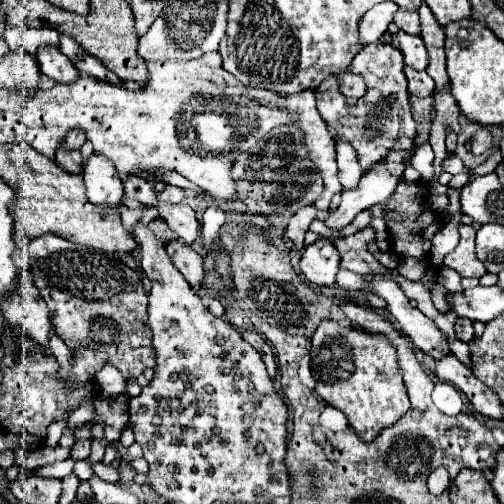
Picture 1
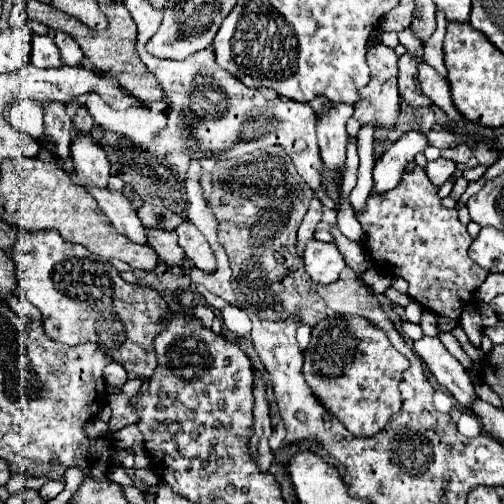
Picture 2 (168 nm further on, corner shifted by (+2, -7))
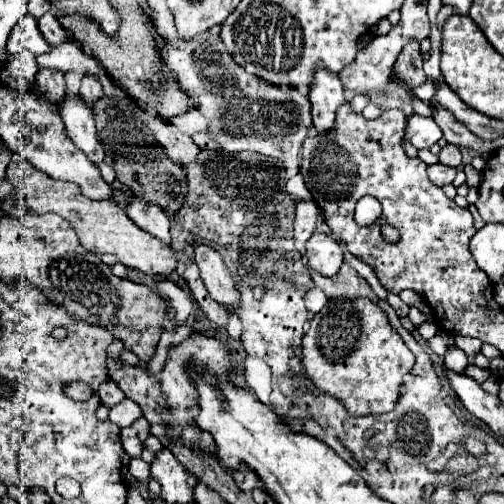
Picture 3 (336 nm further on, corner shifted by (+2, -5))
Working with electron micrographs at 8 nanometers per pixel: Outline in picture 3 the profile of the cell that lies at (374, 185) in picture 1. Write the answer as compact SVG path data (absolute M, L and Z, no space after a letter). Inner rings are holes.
M418 114L408 118L404 138L412 142L416 148L430 148L440 140L440 136L440 128L432 118L422 118Z

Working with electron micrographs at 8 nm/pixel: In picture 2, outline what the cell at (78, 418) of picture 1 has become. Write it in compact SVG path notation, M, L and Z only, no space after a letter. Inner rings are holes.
M14 474L14 476L10 478L10 482L8 482L8 490L10 490L10 494L22 492L22 490L26 490L26 488L38 490L44 482L46 482L46 480L34 480L34 478L24 478L24 476L20 476L20 474Z

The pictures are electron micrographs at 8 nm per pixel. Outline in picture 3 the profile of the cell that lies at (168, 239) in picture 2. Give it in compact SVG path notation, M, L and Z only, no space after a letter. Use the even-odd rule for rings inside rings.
M134 196L130 200L130 206L128 206L126 212L128 212L130 220L138 228L146 230L148 234L156 236L162 244L170 246L170 218L162 212L160 206L144 202L144 200L140 200L140 198Z

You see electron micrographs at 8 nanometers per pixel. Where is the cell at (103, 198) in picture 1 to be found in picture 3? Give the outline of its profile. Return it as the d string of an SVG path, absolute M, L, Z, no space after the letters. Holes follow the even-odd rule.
M64 98L62 102L62 122L70 140L90 158L92 164L104 162L104 148L96 138L96 126L92 110L80 98Z

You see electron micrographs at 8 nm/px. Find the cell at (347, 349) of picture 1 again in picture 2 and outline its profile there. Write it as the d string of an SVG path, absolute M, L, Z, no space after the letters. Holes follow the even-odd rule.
M330 314L328 318L320 320L312 328L312 338L308 348L304 350L304 380L314 390L318 400L324 408L328 408L336 418L346 426L348 432L360 438L368 438L378 434L392 414L402 408L402 398L398 384L402 380L404 370L408 368L408 358L400 354L388 340L386 332L374 328L364 316L338 316Z

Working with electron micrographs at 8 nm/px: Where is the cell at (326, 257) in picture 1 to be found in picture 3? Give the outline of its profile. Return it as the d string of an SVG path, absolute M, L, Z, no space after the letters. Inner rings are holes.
M314 234L306 242L308 266L322 276L334 276L342 266L342 250L338 242L326 234Z

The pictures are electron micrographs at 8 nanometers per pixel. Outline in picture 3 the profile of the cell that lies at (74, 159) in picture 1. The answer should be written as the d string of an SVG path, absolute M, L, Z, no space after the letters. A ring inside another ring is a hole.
M40 70L36 74L38 86L44 88L44 98L58 104L66 96L66 84L64 84L64 74L58 70Z

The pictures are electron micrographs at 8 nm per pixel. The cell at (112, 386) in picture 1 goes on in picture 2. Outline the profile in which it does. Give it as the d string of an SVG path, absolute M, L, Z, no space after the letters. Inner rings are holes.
M112 362L110 366L104 368L104 380L106 380L106 384L108 384L110 390L118 390L120 386L124 386L124 382L128 380L128 376L126 376L126 370L122 368L122 364Z

